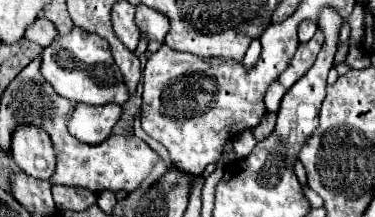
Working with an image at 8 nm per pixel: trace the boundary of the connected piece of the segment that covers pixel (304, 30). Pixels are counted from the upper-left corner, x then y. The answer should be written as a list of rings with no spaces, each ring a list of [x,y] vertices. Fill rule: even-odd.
[[[302,21],[300,23],[300,27],[298,27],[298,39],[300,39],[300,43],[306,43],[308,39],[312,39],[314,37],[314,33],[316,33],[316,23],[314,21]]]

